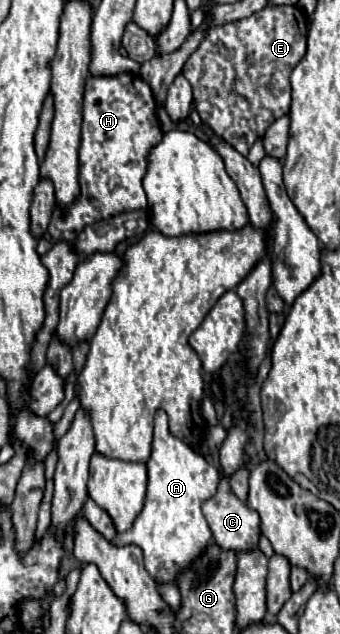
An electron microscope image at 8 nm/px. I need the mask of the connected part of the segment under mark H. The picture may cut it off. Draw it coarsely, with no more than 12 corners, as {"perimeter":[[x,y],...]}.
{"perimeter":[[135,73],[87,77],[79,197],[49,233],[147,209],[163,131]]}

